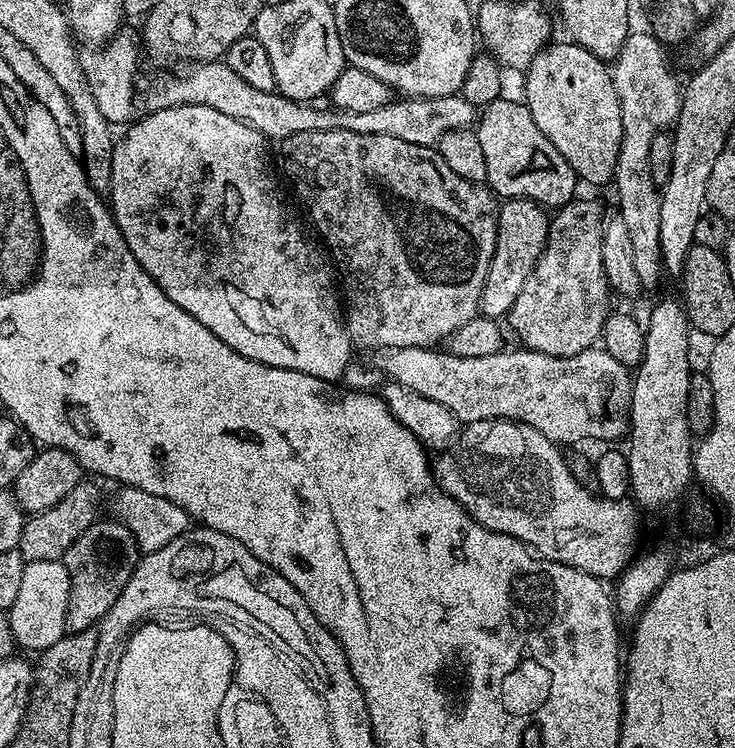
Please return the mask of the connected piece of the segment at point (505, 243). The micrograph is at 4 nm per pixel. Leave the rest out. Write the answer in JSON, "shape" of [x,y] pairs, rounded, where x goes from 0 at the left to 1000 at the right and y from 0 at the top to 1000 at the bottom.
{"shape":[[[687,266],[679,274],[675,286],[675,333],[653,400],[653,417],[657,421],[686,425],[699,409],[699,398],[705,398],[710,377],[716,377],[716,372],[733,350],[735,341],[740,337],[740,325],[746,321],[748,294],[740,287],[741,279],[728,267]]]}

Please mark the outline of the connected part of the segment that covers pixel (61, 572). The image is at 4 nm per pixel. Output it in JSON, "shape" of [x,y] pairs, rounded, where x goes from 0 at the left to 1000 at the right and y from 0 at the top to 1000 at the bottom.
{"shape":[[[86,747],[79,750],[41,750],[30,762],[30,778],[24,787],[24,799],[16,813],[10,814],[16,854],[23,862],[39,866],[45,874],[61,872],[73,858],[90,848],[90,810],[95,805],[95,767]]]}

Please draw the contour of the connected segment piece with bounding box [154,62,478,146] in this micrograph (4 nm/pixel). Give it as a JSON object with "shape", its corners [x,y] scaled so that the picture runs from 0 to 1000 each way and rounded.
{"shape":[[[267,83],[257,96],[246,102],[229,102],[212,118],[212,144],[235,144],[249,139],[286,142],[286,147],[298,147],[324,158],[335,168],[355,176],[366,189],[380,190],[400,179],[412,176],[442,176],[444,174],[471,174],[482,179],[525,179],[529,184],[547,184],[547,190],[592,194],[612,174],[642,171],[650,160],[650,147],[629,127],[618,128],[563,128],[536,131],[525,142],[513,142],[510,147],[471,147],[456,142],[430,144],[429,138],[412,134],[396,134],[380,123],[350,120],[340,110],[329,110],[318,94],[303,83]]]}

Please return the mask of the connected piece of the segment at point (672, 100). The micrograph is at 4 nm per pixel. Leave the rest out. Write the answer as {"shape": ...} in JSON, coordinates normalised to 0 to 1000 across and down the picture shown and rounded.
{"shape":[[[860,40],[830,91],[846,147],[846,190],[835,237],[838,267],[844,271],[841,286],[846,297],[852,297],[863,338],[863,356],[871,384],[876,388],[890,384],[906,369],[895,318],[901,287],[899,253],[890,243],[890,233],[884,233],[884,195],[898,175],[913,172],[918,167],[928,127],[927,108],[920,108],[903,70],[907,70],[905,60],[886,41]]]}

